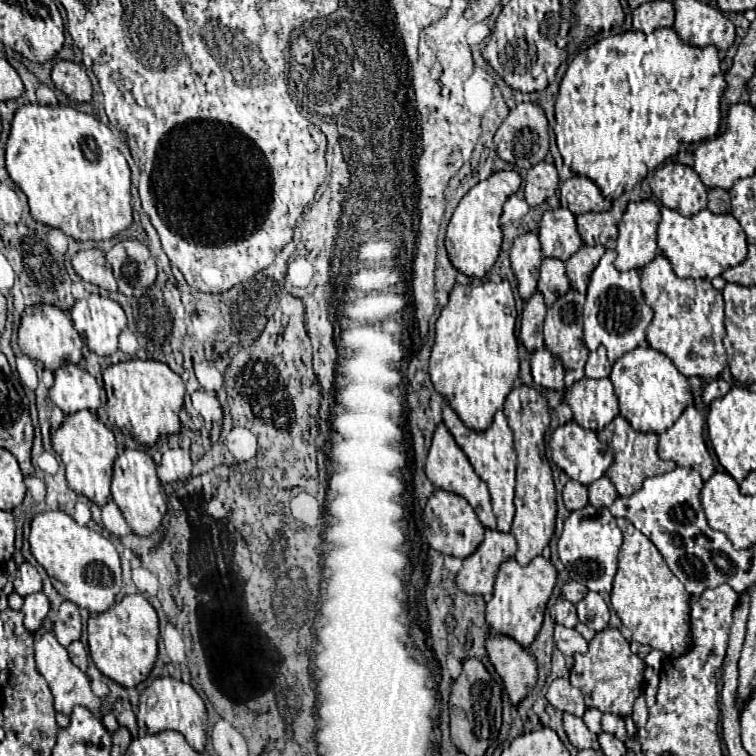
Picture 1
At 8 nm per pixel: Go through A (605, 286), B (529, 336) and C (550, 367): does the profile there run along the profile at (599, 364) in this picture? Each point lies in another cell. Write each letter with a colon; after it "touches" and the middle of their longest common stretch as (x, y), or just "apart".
A: touches (605, 353)
B: apart
C: apart

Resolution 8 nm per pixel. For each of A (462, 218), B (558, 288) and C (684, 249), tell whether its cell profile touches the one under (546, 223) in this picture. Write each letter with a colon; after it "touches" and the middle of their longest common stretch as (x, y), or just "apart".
A: apart
B: touches (556, 258)
C: apart

